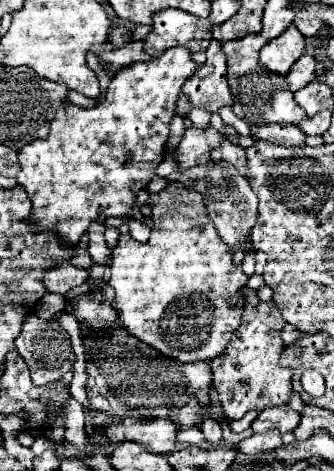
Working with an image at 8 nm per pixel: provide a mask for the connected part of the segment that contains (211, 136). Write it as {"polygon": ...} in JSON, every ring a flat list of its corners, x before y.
{"polygon":[[191,126,185,130,185,136,177,146,175,160,179,162,181,170,207,164,211,160,209,158,211,150,219,148,221,144,223,144,223,134,219,134,213,126,207,126,207,128]]}

